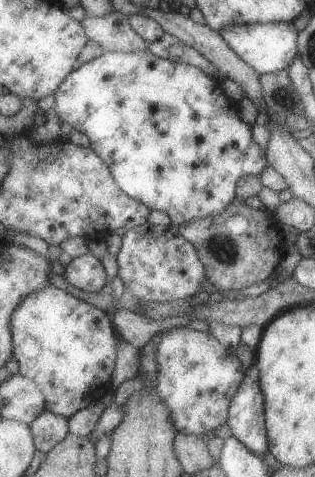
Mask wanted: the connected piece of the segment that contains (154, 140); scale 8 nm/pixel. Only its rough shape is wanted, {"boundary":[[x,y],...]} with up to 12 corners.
{"boundary":[[107,51],[55,93],[128,195],[174,226],[262,175],[199,67]]}

